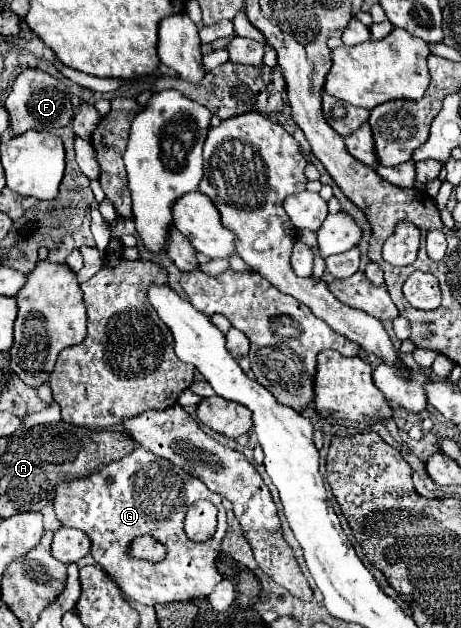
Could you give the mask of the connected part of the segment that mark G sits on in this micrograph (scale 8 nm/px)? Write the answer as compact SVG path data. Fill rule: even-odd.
M135 447L129 455L113 461L93 475L57 485L53 509L63 525L81 529L85 535L89 535L91 555L97 565L105 569L119 589L137 603L157 605L207 597L223 579L215 567L215 557L221 551L221 539L227 529L221 497L209 491L195 477L189 477L189 473L183 469L177 469L177 465L169 465L169 461L153 457L153 453L141 447ZM109 477L113 479L111 485L105 483ZM199 499L209 499L217 505L215 543L193 543L183 531L187 507ZM143 535L151 535L167 549L165 559L151 563L129 555L133 539Z

